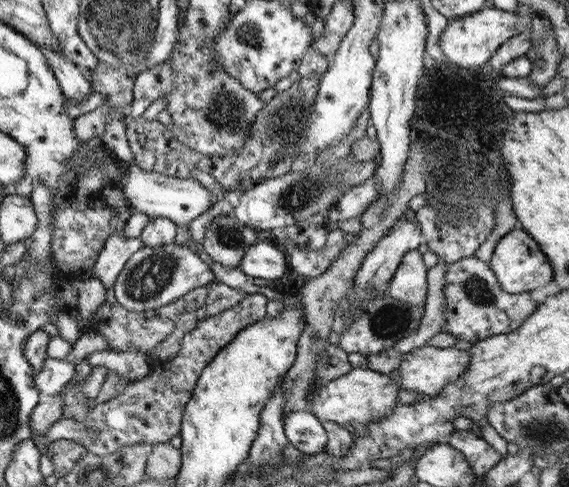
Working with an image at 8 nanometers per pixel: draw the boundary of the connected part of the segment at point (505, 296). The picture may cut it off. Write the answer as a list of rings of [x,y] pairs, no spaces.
[[[477,257],[460,258],[457,262],[444,263],[444,309],[443,320],[445,332],[455,336],[456,340],[472,343],[484,338],[507,334],[517,330],[520,324],[533,312],[537,303],[529,292],[509,294],[497,282],[489,265]]]

